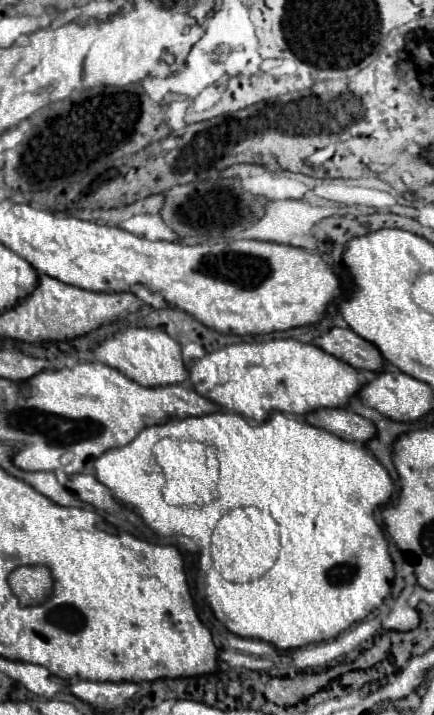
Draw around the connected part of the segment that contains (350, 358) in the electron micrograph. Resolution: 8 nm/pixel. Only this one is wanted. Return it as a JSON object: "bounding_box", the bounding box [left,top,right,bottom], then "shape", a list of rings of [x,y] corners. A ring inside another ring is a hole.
{"bounding_box":[312,328,384,372],"shape":[[[330,328],[326,334],[320,334],[312,340],[318,348],[328,352],[330,356],[350,364],[356,370],[372,370],[382,372],[384,370],[384,358],[380,356],[378,348],[366,340],[362,340],[358,334],[354,334],[350,328]]]}

